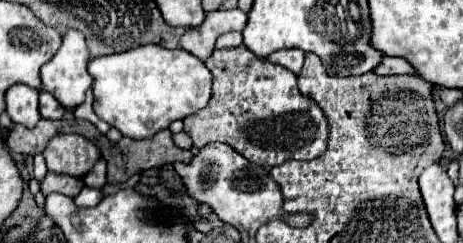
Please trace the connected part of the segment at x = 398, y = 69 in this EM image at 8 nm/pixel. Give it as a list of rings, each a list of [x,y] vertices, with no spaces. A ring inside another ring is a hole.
[[[383,56],[381,64],[373,70],[379,76],[389,76],[389,74],[415,74],[415,70],[411,68],[411,64],[403,58],[389,58]]]

